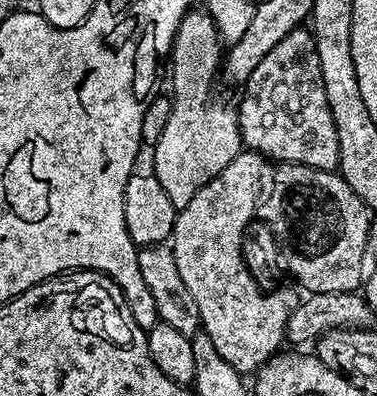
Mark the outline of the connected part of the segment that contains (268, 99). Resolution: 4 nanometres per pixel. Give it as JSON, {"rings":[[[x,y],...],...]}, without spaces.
{"rings":[[[305,27],[296,28],[289,33],[290,40],[283,38],[278,45],[264,54],[264,58],[252,70],[246,79],[242,101],[236,104],[238,125],[242,134],[242,143],[263,157],[285,162],[303,164],[325,172],[335,171],[340,158],[340,138],[336,134],[336,122],[328,106],[328,94],[324,90],[322,63],[314,49],[314,33]]]}

